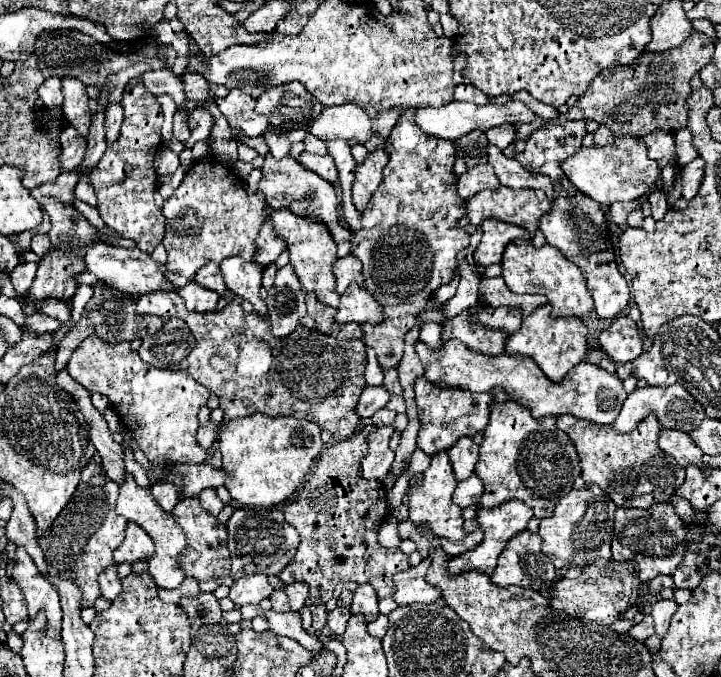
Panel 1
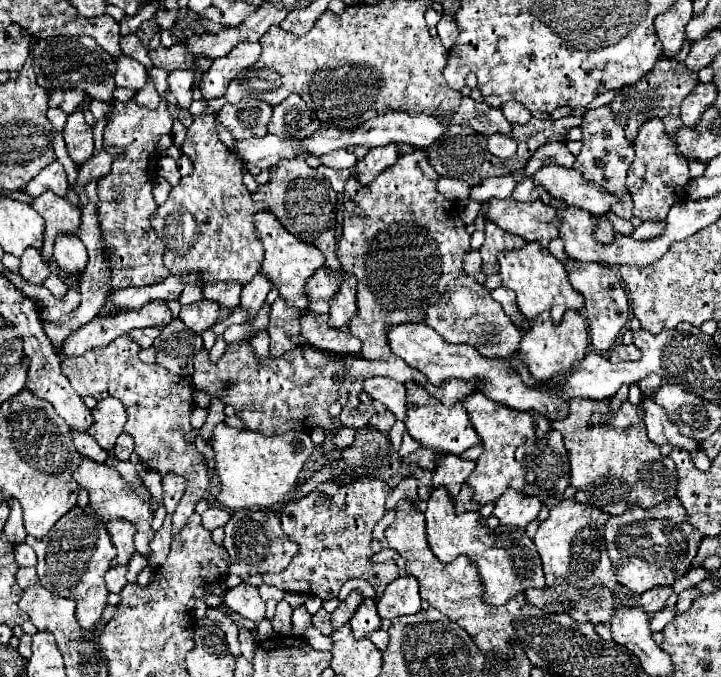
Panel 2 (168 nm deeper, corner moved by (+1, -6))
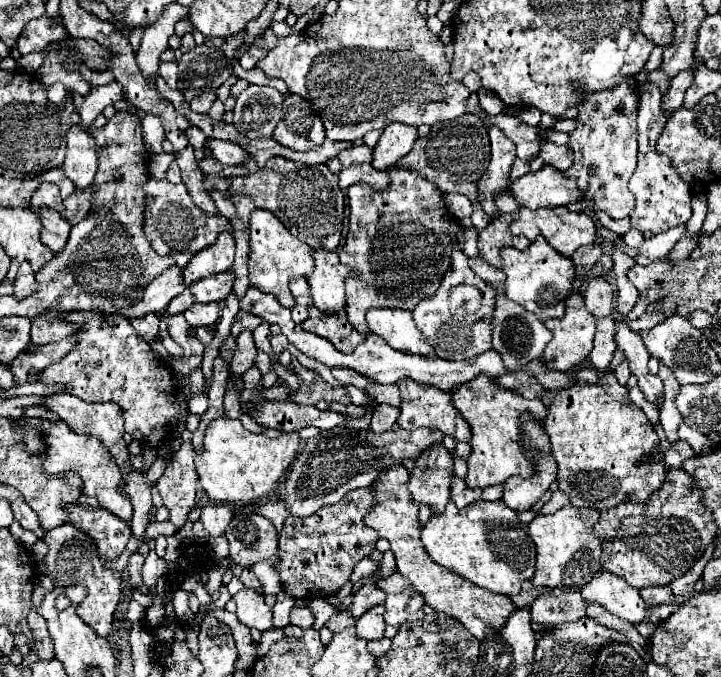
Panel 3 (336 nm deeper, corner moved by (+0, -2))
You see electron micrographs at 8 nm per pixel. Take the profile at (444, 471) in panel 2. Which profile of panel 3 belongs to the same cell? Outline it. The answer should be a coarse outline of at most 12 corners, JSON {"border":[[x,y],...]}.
{"border":[[432,444],[414,462],[408,490],[442,514],[454,476],[452,454]]}

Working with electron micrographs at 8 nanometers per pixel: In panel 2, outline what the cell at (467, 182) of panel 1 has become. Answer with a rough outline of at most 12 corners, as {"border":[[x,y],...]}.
{"border":[[513,176],[485,178],[469,188],[469,198],[509,198],[515,188]]}

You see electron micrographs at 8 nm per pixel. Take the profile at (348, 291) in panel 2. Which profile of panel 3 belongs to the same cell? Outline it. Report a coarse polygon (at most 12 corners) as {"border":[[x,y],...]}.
{"border":[[314,250],[316,268],[306,276],[314,306],[344,308],[350,270],[336,252]]}

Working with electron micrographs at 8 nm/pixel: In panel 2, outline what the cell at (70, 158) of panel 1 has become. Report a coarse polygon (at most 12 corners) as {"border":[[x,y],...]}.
{"border":[[55,160],[23,188],[31,196],[67,192],[65,170]]}

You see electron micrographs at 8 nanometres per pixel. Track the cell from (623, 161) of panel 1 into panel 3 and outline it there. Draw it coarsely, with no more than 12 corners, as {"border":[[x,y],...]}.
{"border":[[554,166],[512,182],[518,206],[556,208],[580,200]]}

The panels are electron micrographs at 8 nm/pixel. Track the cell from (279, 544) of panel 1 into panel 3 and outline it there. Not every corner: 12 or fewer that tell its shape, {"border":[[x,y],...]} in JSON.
{"border":[[260,514],[234,516],[230,558],[250,568],[278,550],[278,534]]}

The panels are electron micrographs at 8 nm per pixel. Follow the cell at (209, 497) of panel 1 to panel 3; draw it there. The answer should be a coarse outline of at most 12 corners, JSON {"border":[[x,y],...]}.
{"border":[[202,508],[200,520],[210,536],[222,536],[232,510]]}

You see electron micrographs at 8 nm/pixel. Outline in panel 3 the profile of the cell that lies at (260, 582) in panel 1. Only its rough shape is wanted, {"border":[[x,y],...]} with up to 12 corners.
{"border":[[254,588],[234,596],[236,616],[260,632],[272,628],[272,608]]}

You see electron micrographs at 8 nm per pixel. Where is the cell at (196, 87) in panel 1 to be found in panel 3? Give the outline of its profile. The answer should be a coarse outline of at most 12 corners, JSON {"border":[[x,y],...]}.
{"border":[[160,62],[160,76],[170,88],[178,84],[176,62]]}

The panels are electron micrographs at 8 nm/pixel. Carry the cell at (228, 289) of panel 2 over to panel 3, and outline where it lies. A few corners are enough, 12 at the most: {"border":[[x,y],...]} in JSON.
{"border":[[214,274],[190,284],[200,304],[220,302],[230,294],[234,276]]}

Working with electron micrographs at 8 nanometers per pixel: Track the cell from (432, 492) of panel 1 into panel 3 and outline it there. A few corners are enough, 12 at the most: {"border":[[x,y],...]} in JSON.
{"border":[[502,500],[430,516],[436,564],[496,594],[534,576],[528,524]]}

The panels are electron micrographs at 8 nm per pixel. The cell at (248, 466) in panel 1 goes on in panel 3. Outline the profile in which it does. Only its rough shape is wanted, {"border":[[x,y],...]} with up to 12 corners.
{"border":[[216,418],[194,452],[212,500],[264,498],[300,438],[252,434]]}

